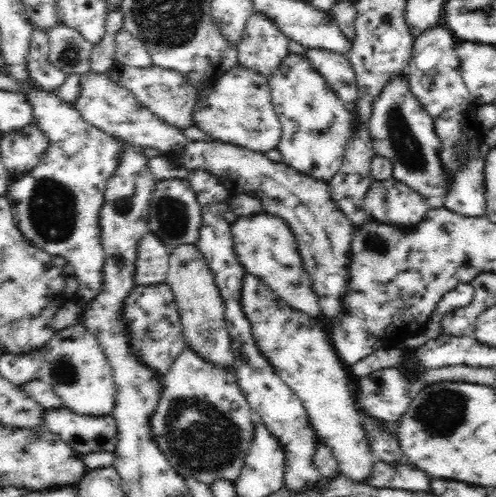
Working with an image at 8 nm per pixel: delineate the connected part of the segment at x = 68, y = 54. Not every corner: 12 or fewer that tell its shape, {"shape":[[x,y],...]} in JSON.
{"shape":[[60,22],[48,60],[67,76],[91,70],[94,44]]}

